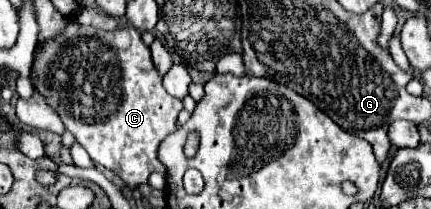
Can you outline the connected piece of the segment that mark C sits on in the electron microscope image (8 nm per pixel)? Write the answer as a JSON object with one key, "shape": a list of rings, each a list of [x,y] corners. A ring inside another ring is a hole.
{"shape":[[[76,20],[68,22],[62,34],[36,46],[34,62],[30,68],[30,82],[34,90],[38,90],[50,106],[54,106],[66,130],[74,134],[90,158],[96,164],[114,170],[128,184],[128,188],[136,188],[138,184],[148,182],[152,172],[166,174],[166,166],[158,158],[158,146],[168,134],[178,130],[178,112],[182,110],[182,100],[170,96],[164,90],[162,76],[152,64],[150,48],[140,40],[140,32],[130,28],[130,38],[130,46],[126,50],[118,50],[112,32],[84,26]]]}

